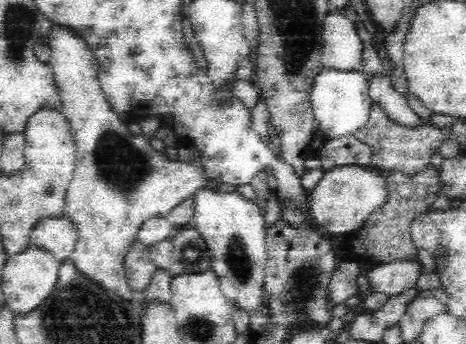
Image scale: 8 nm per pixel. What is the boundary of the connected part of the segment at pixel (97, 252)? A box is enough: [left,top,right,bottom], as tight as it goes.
[48,26,212,300]

